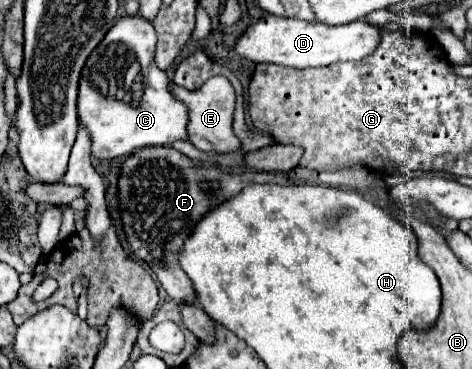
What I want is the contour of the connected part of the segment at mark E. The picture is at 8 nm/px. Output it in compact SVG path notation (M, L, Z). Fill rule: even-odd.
M224 76L210 78L200 90L194 90L194 92L188 92L188 90L172 84L172 92L176 94L178 100L182 100L188 106L190 142L198 150L228 154L228 152L236 152L236 150L242 148L240 140L232 132L232 114L234 114L234 98L236 96L234 96L234 90L230 86L230 82Z

